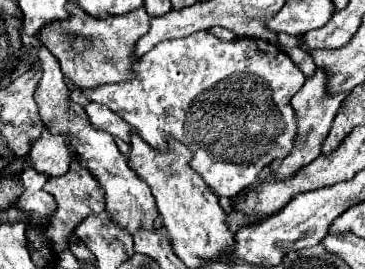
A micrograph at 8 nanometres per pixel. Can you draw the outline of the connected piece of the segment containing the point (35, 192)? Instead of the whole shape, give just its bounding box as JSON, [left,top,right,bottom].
[17,169,57,219]

